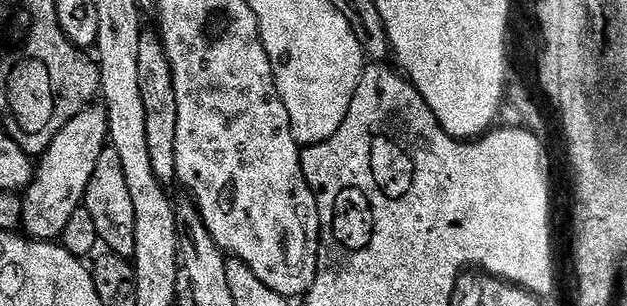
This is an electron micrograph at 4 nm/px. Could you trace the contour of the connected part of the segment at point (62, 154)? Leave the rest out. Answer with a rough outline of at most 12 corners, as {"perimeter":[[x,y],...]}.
{"perimeter":[[90,105],[40,156],[23,231],[60,240],[109,143]]}

